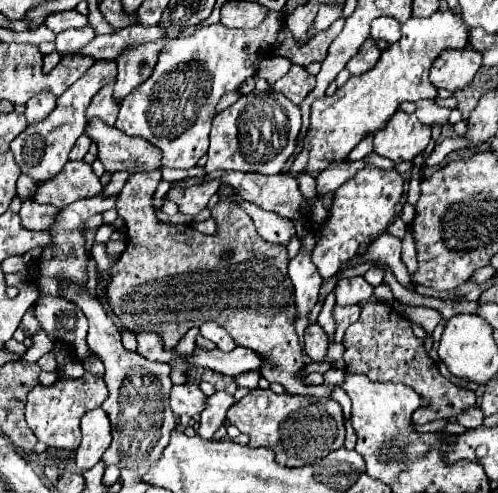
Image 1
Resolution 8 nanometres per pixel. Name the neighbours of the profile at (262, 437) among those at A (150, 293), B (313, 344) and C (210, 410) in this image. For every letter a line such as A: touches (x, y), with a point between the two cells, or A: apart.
A: touches (306, 394)
B: apart
C: touches (228, 410)

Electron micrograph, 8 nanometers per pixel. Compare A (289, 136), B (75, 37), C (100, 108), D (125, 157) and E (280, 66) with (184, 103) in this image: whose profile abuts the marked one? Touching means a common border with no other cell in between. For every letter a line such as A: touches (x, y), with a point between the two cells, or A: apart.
A: touches (209, 134)
B: apart
C: touches (117, 114)
D: touches (145, 140)
E: touches (261, 61)

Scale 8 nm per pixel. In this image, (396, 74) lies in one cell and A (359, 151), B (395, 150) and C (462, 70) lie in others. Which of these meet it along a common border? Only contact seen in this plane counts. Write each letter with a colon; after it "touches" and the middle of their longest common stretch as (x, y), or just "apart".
A: touches (357, 143)
B: touches (387, 121)
C: touches (436, 59)

